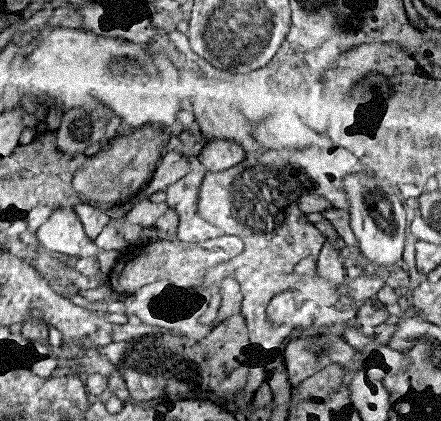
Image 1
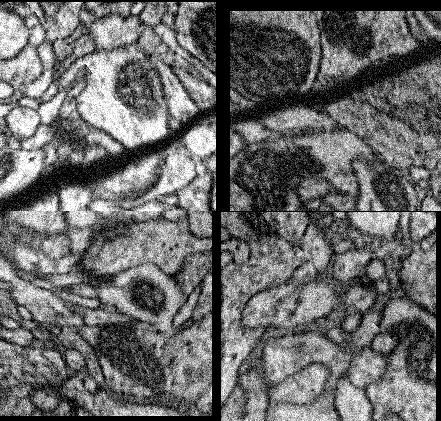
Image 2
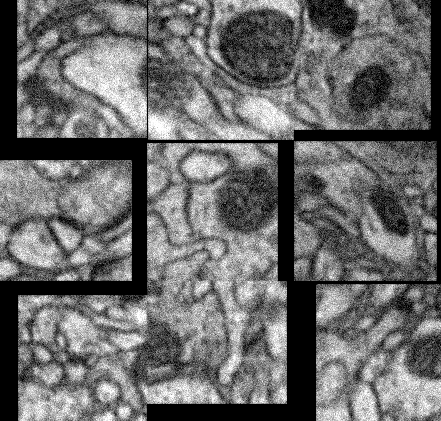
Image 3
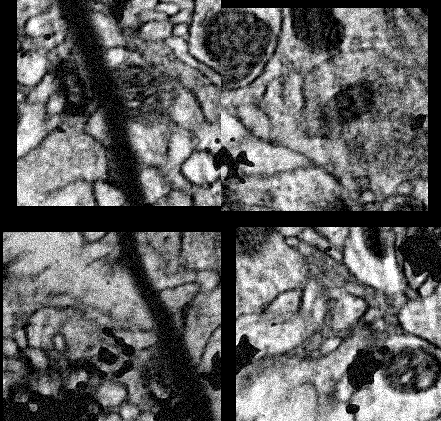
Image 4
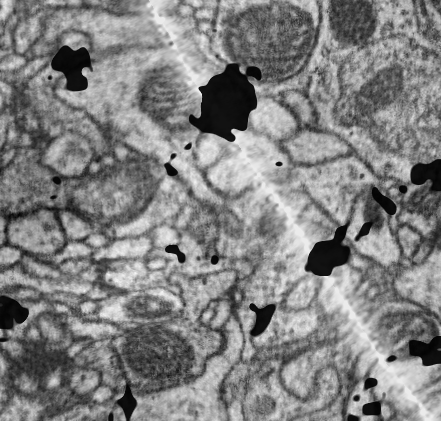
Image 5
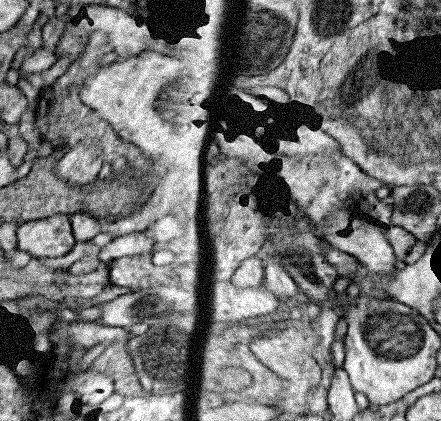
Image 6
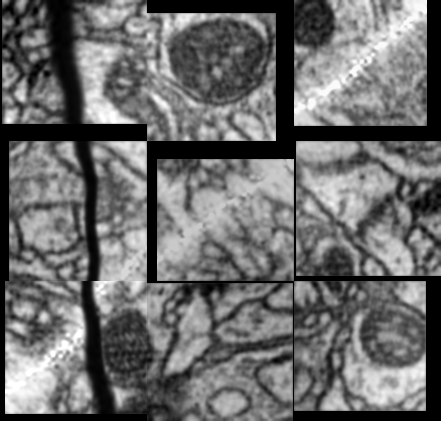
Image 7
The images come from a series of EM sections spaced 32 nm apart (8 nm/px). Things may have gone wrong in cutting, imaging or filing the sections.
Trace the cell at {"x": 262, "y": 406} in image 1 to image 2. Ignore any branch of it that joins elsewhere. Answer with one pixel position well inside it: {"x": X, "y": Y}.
{"x": 232, "y": 415}

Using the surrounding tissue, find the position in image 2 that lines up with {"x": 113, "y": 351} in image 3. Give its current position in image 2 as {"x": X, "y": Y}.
{"x": 77, "y": 323}

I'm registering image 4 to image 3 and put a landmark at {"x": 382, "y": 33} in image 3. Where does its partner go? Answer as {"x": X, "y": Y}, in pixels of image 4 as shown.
{"x": 376, "y": 47}

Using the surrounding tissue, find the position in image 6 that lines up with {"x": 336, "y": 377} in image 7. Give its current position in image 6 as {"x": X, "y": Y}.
{"x": 342, "y": 371}

